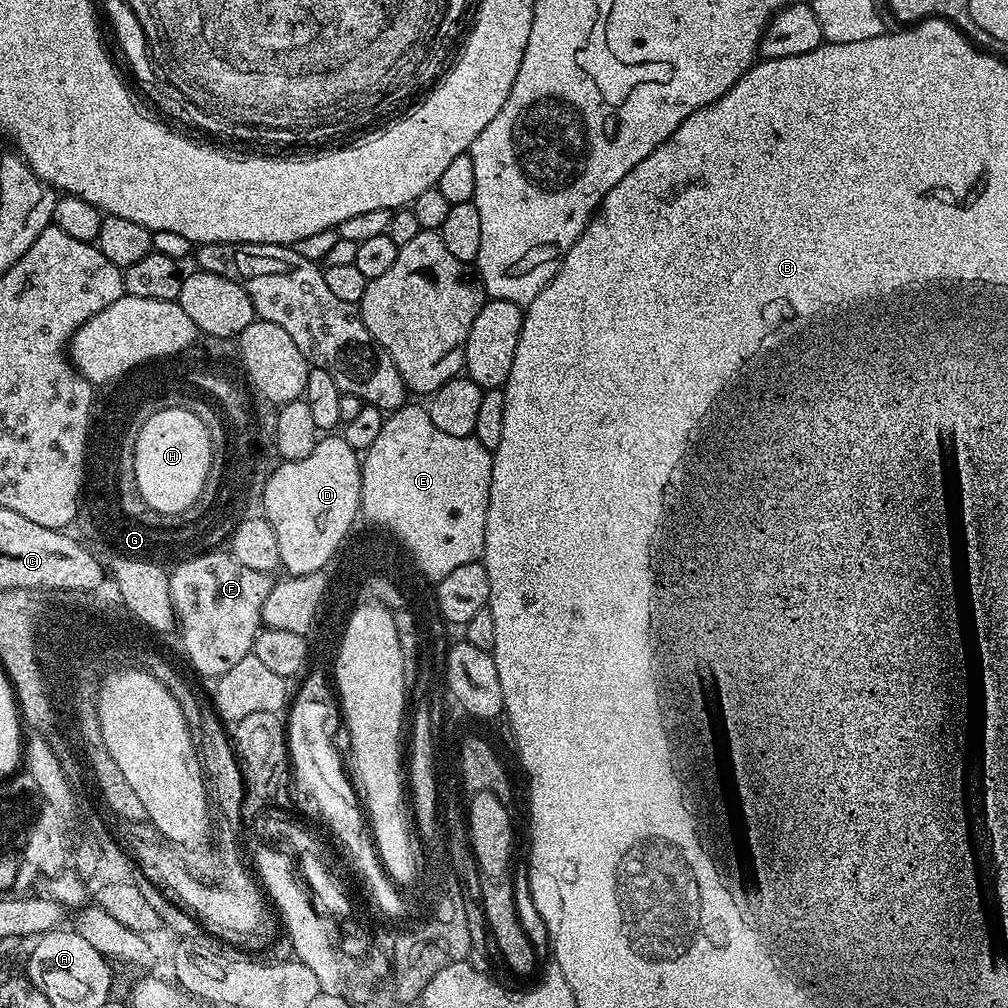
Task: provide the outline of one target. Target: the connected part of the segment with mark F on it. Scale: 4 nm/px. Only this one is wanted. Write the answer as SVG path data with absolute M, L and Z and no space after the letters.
M207 556L176 572L173 596L185 625L185 635L179 643L189 662L202 675L215 678L226 674L230 666L242 662L251 653L256 633L262 627L262 606L272 586L273 582L266 582L247 568L237 567L224 556Z

